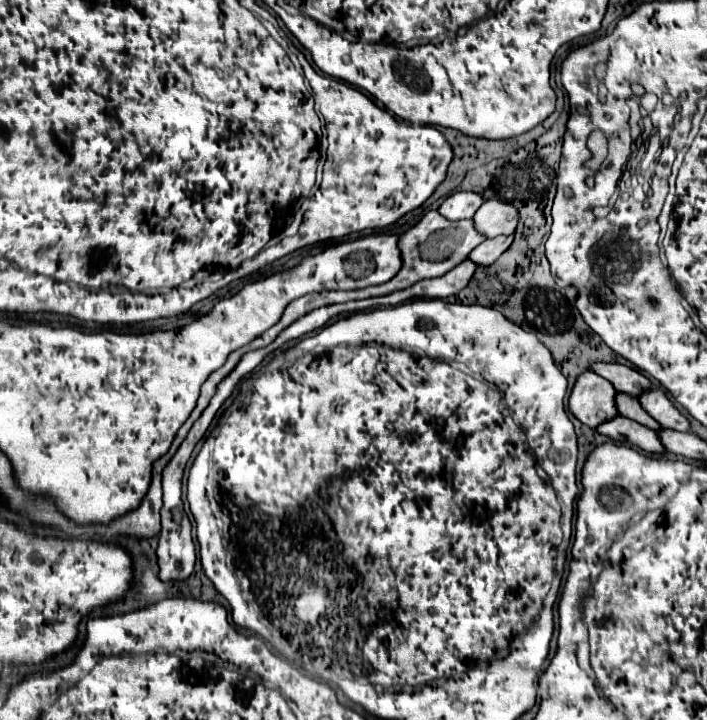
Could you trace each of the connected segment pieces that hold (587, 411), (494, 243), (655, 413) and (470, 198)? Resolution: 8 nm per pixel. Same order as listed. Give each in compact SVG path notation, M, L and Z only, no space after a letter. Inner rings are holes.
M585 371L585 373L581 373L579 377L577 377L577 381L575 381L575 387L573 387L573 391L571 391L571 397L569 397L569 411L581 421L581 423L585 423L585 425L589 425L589 427L597 427L597 425L601 425L603 421L607 421L607 419L613 419L615 415L617 415L617 409L615 409L615 403L613 403L613 399L615 399L615 389L611 387L611 383L607 381L607 379L601 379L597 373L593 373L593 371Z
M501 235L501 237L493 237L493 239L485 239L481 245L475 247L475 251L469 253L469 261L473 261L477 267L487 267L493 265L511 245L513 235Z
M649 387L649 391L643 391L639 395L639 403L661 427L669 427L675 431L689 431L689 421L673 407L673 403L661 389Z
M457 191L457 193L449 195L439 205L437 211L449 221L461 221L461 219L471 219L481 203L483 201L481 201L481 197L477 193L473 193L473 191Z

